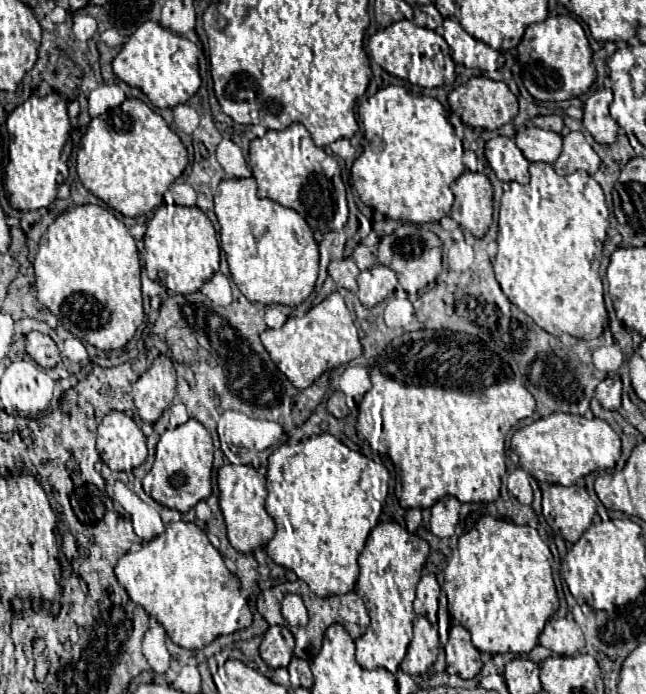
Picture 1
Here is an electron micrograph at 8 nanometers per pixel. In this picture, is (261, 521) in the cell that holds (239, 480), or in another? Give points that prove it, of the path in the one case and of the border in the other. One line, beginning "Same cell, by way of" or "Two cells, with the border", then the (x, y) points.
Same cell, by way of (250, 508), (262, 515)

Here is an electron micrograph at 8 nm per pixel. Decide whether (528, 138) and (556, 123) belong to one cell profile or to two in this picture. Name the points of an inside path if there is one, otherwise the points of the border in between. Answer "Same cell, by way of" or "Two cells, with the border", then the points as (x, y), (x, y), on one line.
Two cells, with the border (531, 124), (536, 125), (538, 128), (542, 128), (542, 130), (551, 130), (552, 132), (556, 132), (556, 134), (563, 134)

